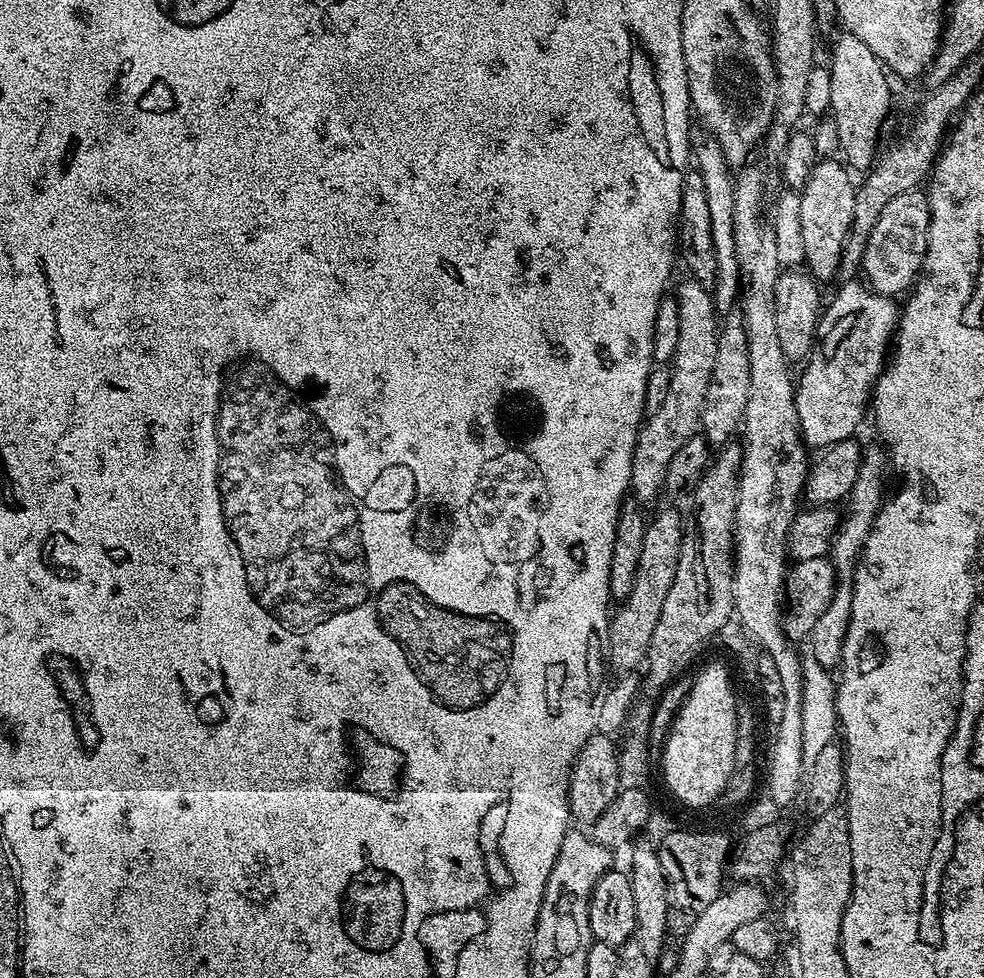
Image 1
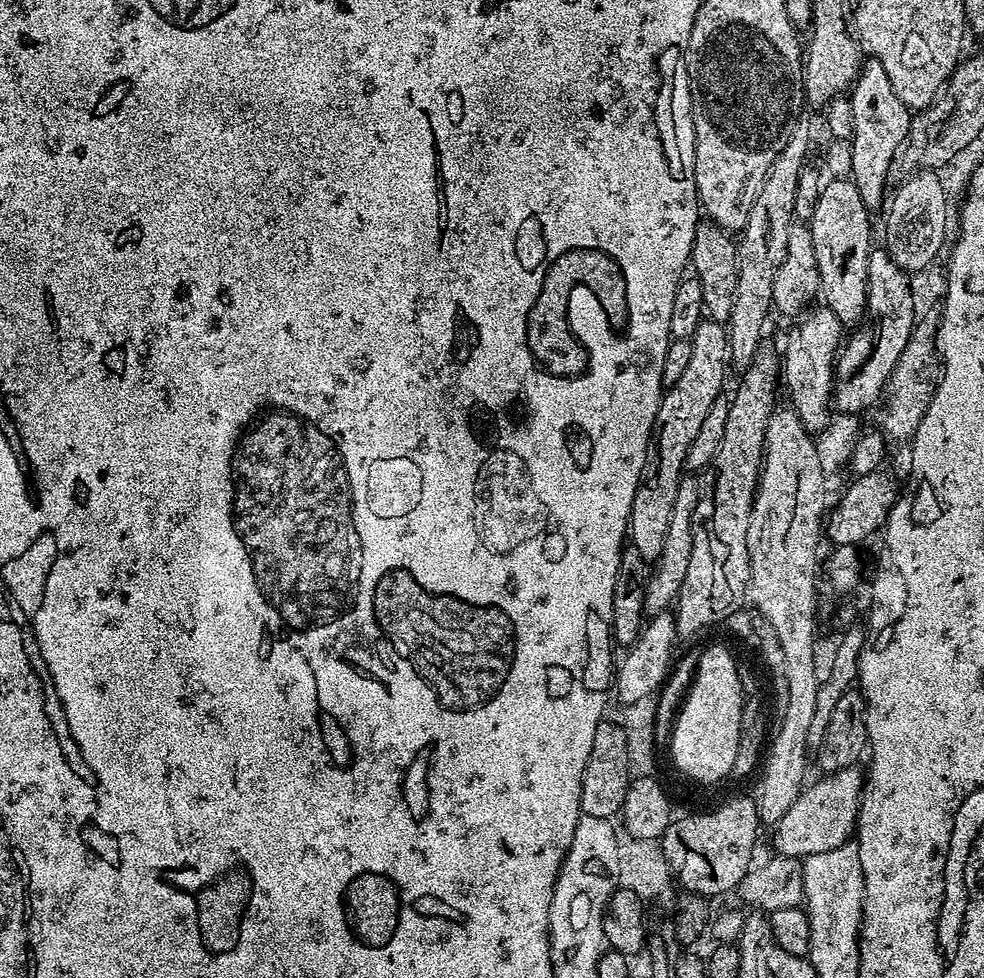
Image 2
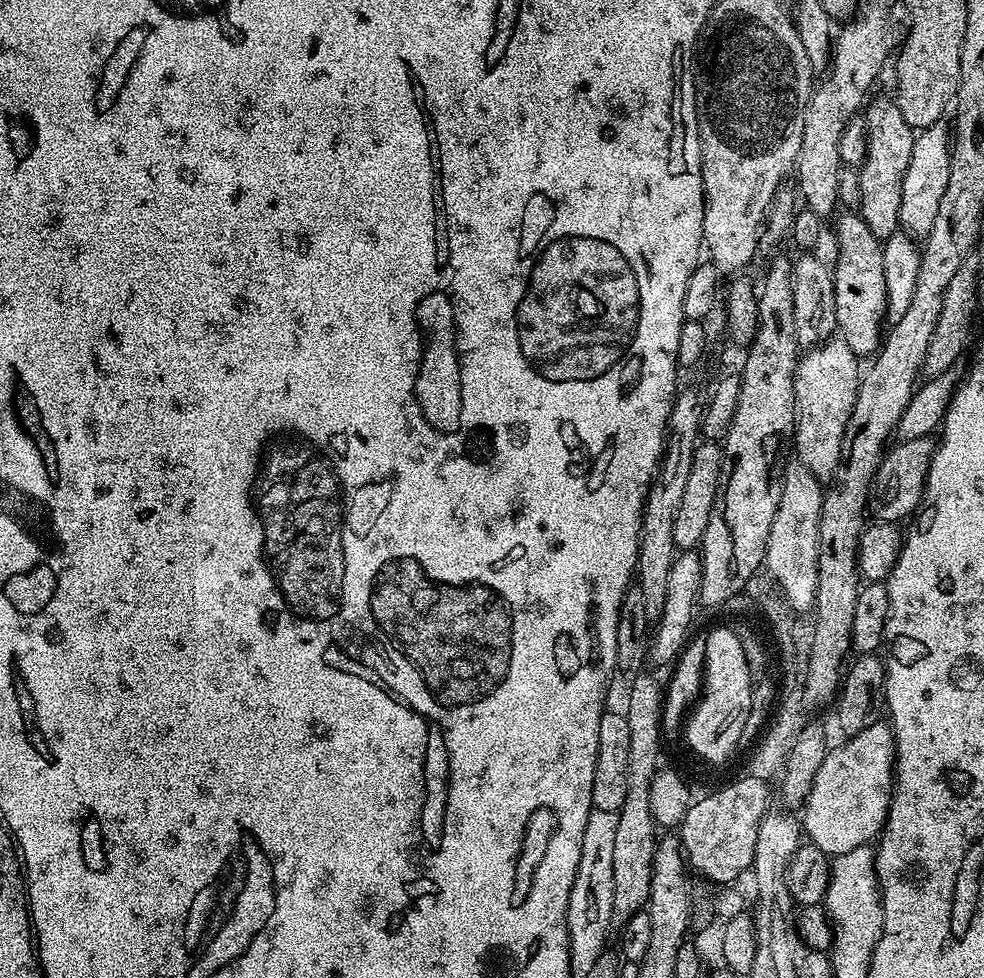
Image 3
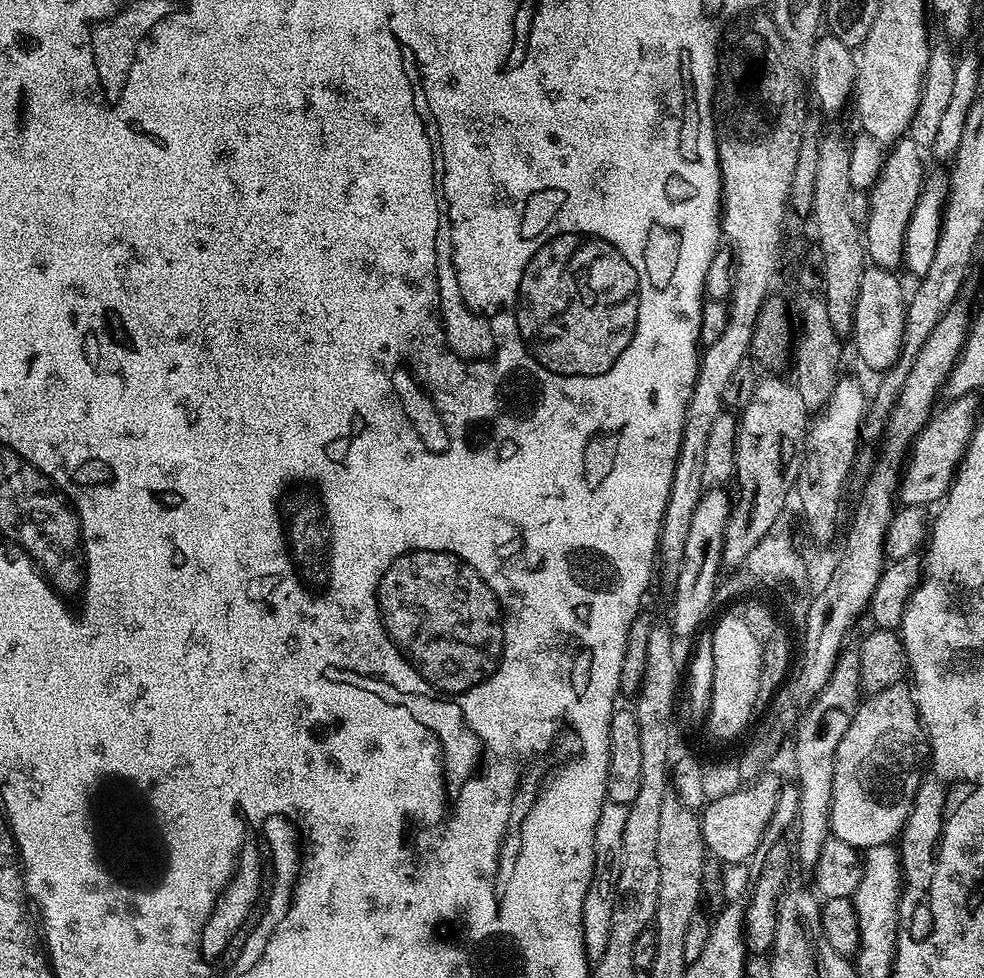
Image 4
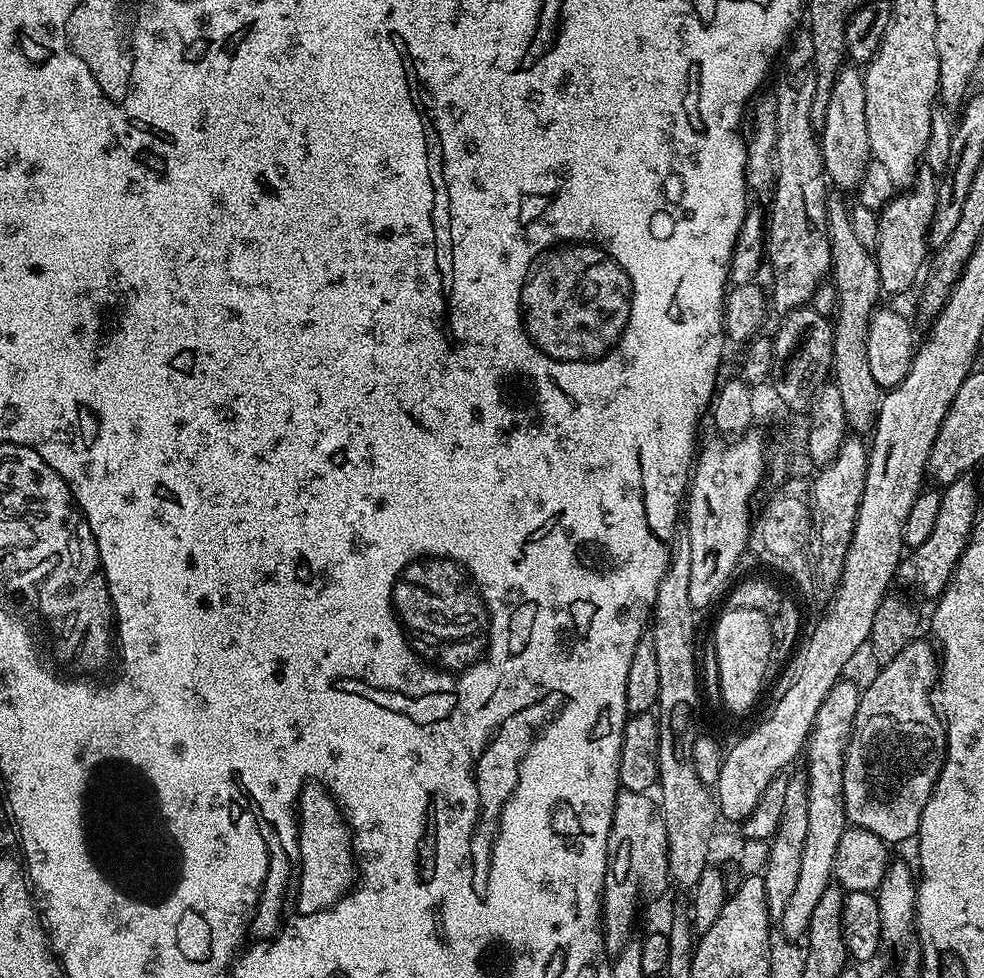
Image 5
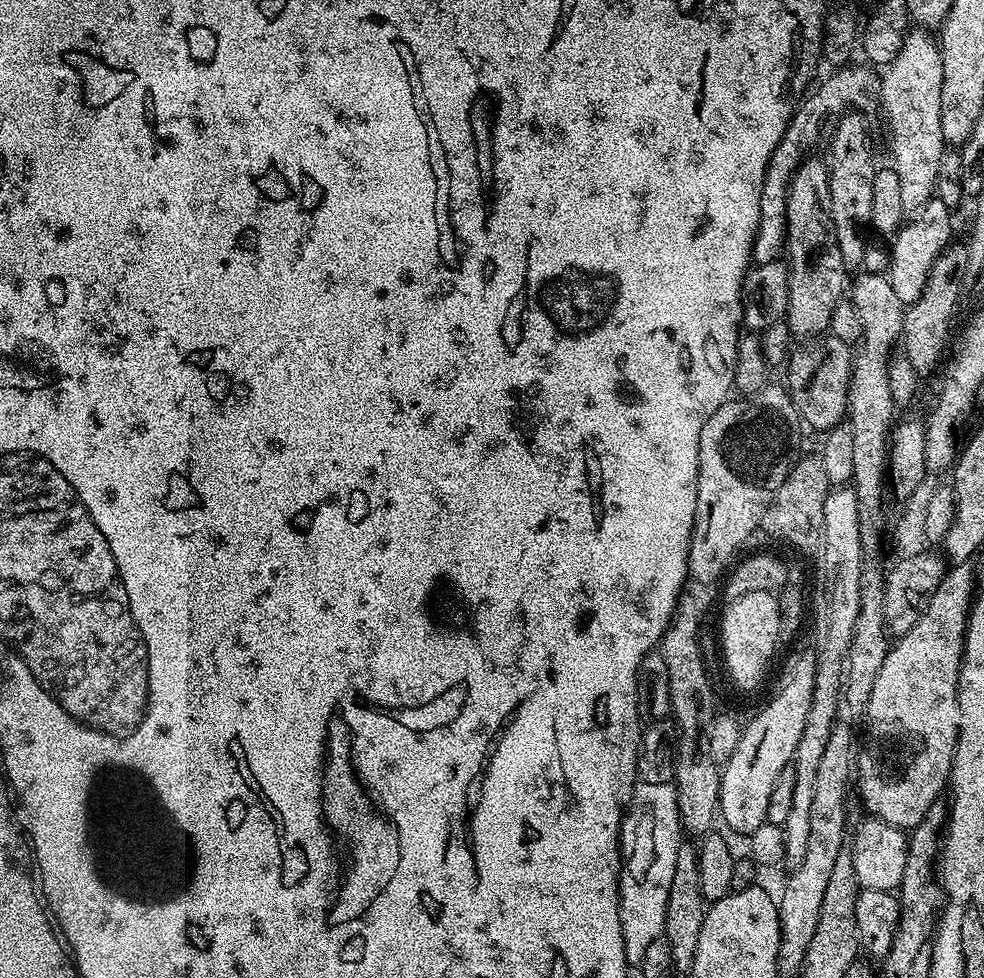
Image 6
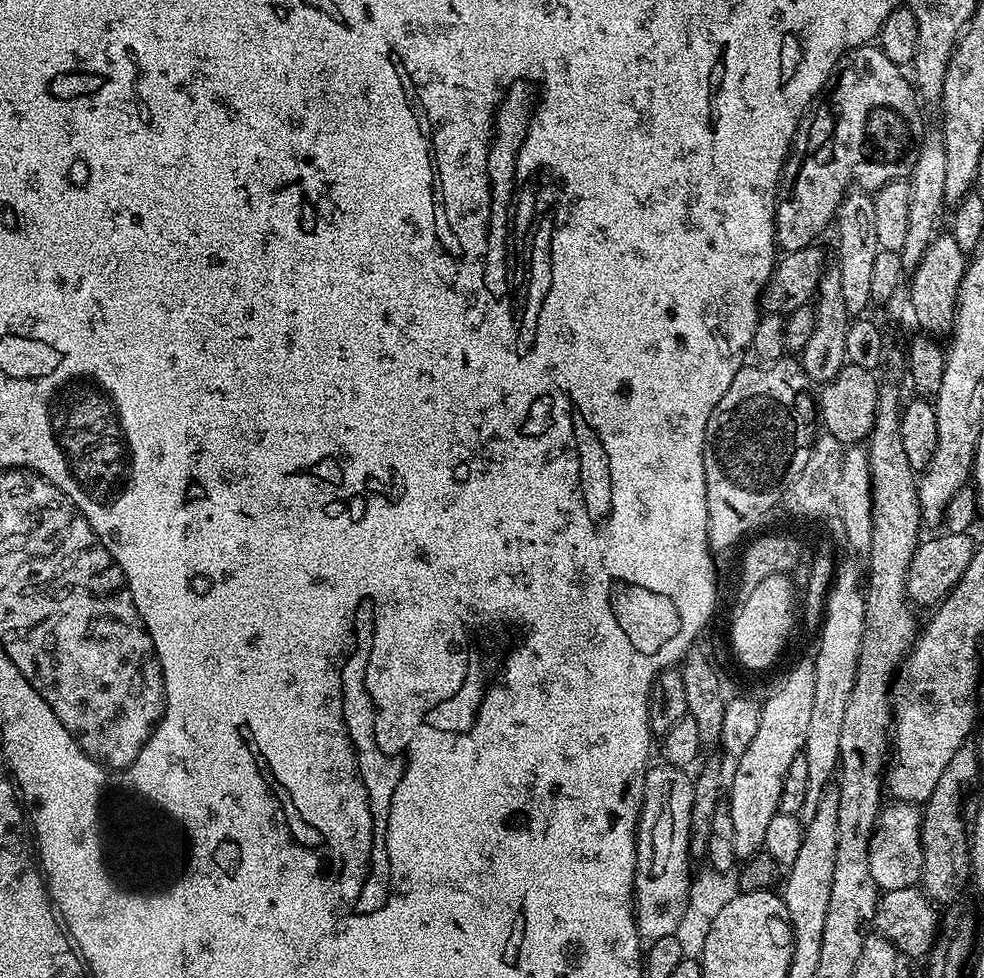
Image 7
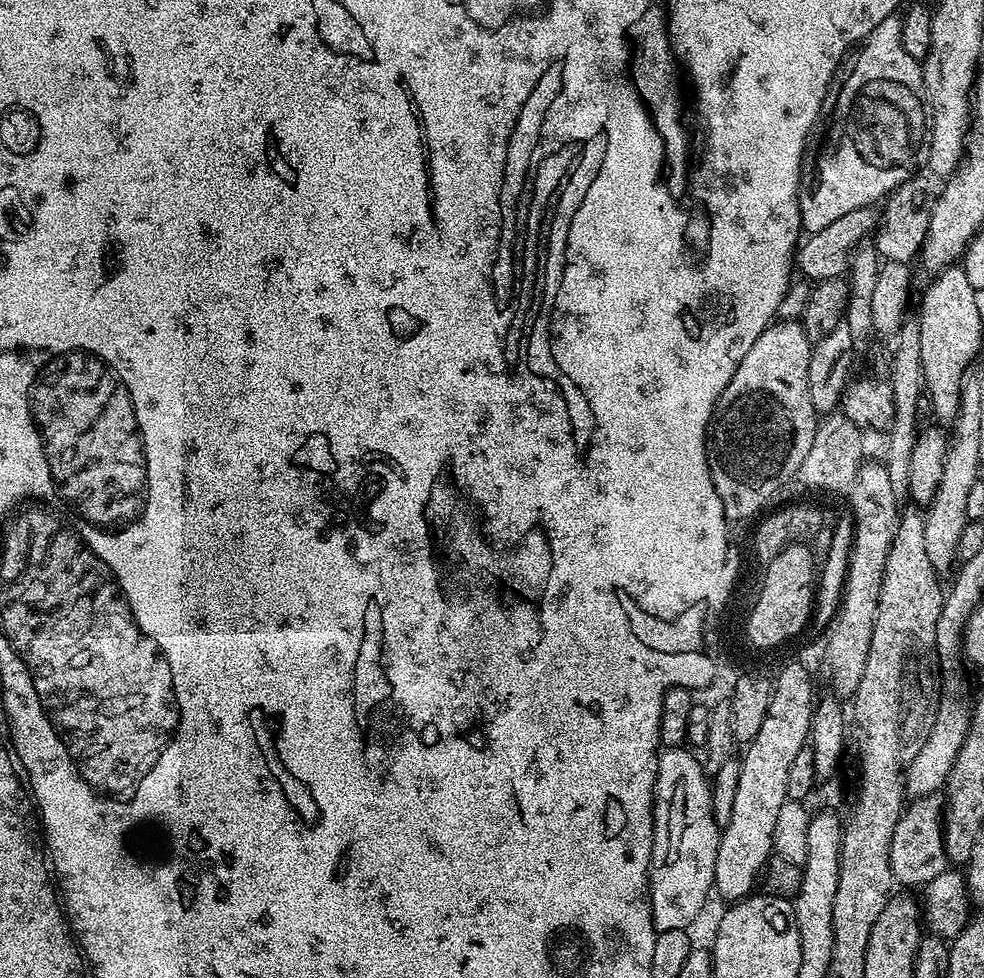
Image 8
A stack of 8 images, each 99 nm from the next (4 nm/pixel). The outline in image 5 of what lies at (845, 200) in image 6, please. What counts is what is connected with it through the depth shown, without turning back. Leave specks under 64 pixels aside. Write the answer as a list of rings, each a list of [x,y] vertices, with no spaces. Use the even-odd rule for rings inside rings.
[[[844,66],[834,78],[833,90],[830,91],[830,104],[826,109],[825,126],[818,132],[818,139],[820,153],[824,159],[824,175],[829,185],[833,189],[859,188],[868,165],[873,161],[867,133],[866,86],[859,67]]]

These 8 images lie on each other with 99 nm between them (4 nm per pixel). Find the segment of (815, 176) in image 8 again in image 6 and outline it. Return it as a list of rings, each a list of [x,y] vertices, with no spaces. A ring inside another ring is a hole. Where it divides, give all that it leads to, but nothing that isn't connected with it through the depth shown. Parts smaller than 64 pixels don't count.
[[[845,66],[831,73],[833,76],[813,94],[809,100],[801,99],[792,113],[786,134],[780,140],[772,161],[768,163],[766,178],[762,182],[760,199],[760,221],[756,227],[756,240],[752,244],[752,258],[756,264],[765,264],[771,260],[780,260],[786,244],[784,226],[784,199],[788,197],[788,184],[792,173],[800,167],[802,161],[815,144],[823,145],[826,130],[836,127],[836,121],[849,110],[864,110],[868,103],[873,103],[878,92],[878,76],[872,72],[855,72],[852,66]]]

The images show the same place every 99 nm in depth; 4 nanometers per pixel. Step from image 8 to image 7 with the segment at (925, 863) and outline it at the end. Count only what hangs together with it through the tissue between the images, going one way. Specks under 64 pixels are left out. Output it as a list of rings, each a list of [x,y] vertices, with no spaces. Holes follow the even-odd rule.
[[[892,802],[881,807],[876,828],[870,838],[870,876],[881,893],[902,890],[920,884],[922,874],[922,842],[920,841],[920,818],[922,812],[915,804]]]

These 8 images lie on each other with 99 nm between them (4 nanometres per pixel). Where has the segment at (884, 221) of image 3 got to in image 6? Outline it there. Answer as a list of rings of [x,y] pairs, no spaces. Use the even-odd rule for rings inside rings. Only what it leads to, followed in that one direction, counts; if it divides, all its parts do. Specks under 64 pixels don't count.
[[[933,198],[926,202],[907,222],[900,225],[899,232],[890,240],[887,277],[890,286],[894,286],[894,294],[905,306],[912,305],[923,287],[926,286],[927,275],[941,251],[947,248],[952,236],[952,216],[949,205]]]

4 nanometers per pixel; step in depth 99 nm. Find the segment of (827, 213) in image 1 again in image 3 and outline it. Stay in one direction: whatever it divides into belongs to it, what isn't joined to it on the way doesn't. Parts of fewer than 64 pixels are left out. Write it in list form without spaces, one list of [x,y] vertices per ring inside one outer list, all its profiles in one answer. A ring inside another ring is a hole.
[[[852,210],[844,213],[836,224],[836,264],[832,268],[834,314],[839,339],[844,340],[856,356],[868,358],[882,343],[888,315],[886,272],[882,270],[884,249],[860,215]]]

